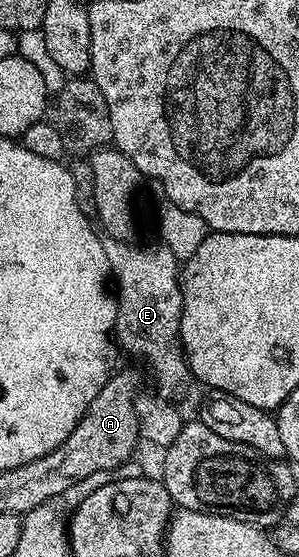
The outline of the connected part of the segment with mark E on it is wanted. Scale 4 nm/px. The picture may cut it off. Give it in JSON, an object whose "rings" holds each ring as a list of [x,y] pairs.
{"rings":[[[112,236],[104,239],[107,264],[115,283],[117,299],[115,338],[124,353],[126,350],[149,365],[161,397],[172,399],[177,385],[190,377],[185,348],[181,345],[183,296],[179,263],[171,248],[164,244],[136,246],[135,243]]]}

